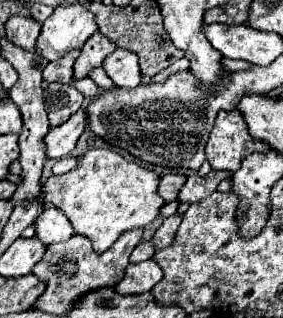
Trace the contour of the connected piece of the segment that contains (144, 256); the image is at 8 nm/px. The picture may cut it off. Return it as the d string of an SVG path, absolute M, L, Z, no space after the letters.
M151 241L140 242L130 255L130 263L137 264L153 257L155 246Z

